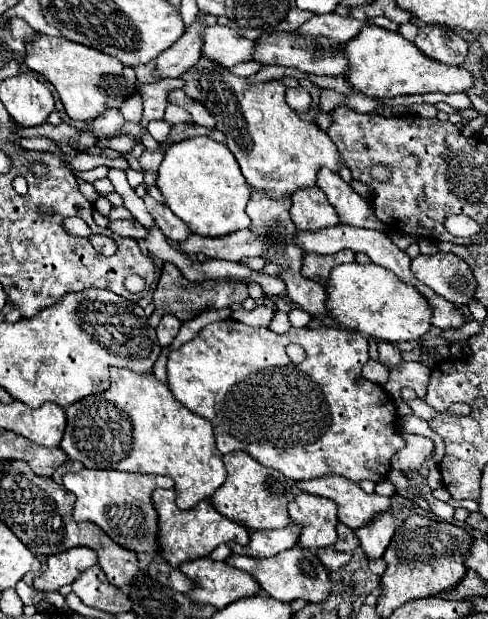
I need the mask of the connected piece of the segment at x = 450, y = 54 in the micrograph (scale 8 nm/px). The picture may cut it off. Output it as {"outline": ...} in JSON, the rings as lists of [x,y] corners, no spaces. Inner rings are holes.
{"outline":[[[441,25],[421,27],[413,43],[429,59],[445,65],[463,65],[467,57],[467,41]]]}

